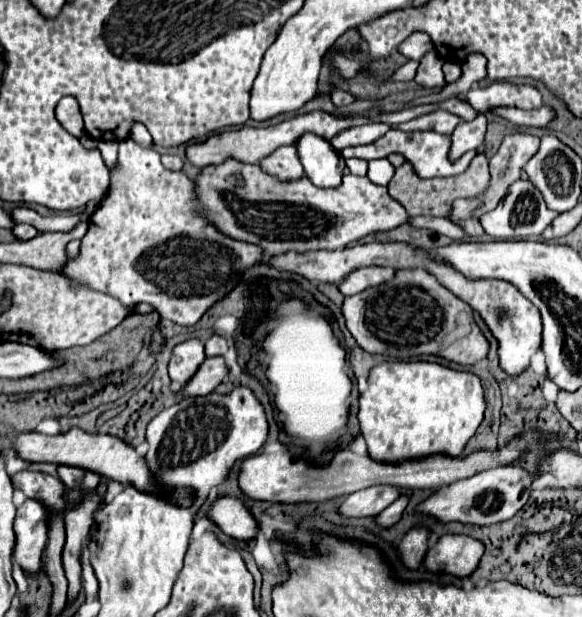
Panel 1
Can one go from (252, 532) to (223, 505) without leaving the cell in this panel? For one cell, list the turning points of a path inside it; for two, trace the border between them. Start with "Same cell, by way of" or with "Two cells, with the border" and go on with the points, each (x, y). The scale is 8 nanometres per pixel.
Same cell, by way of (239, 518)

